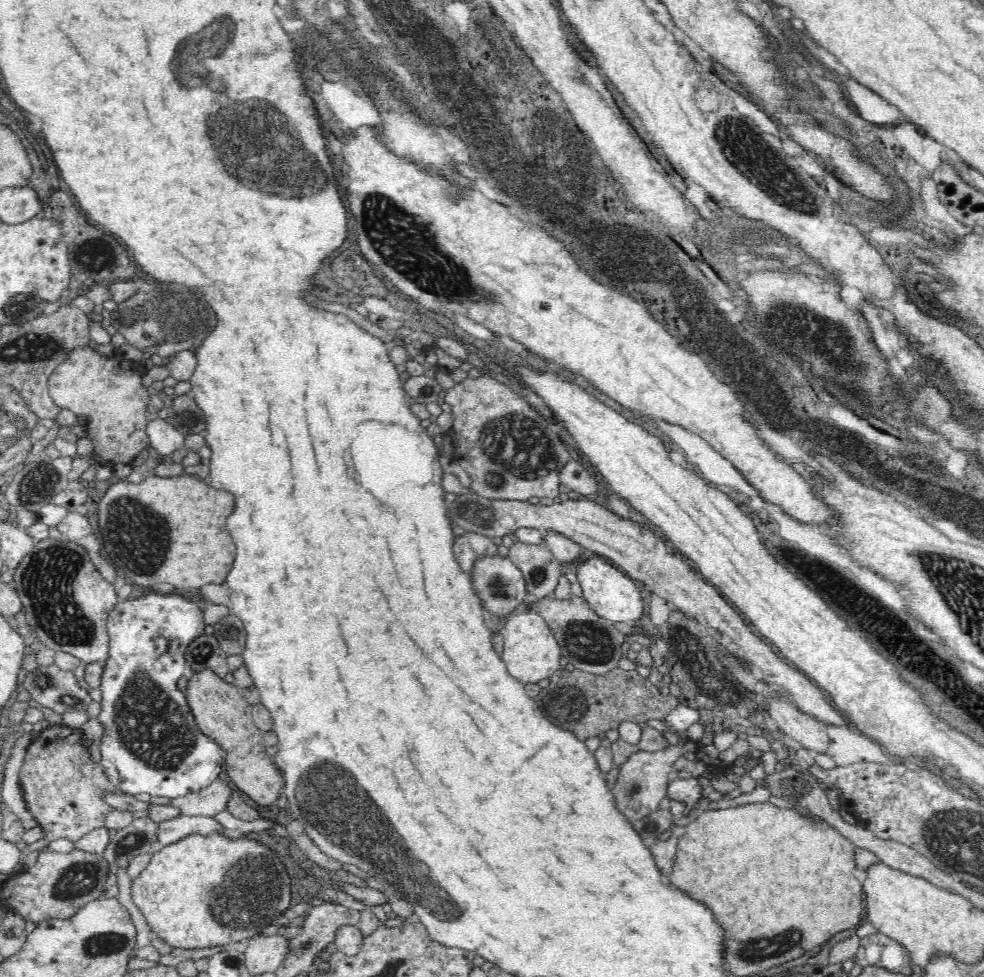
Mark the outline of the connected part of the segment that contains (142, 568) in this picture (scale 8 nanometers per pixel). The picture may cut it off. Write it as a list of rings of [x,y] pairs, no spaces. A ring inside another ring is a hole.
[[[151,474],[140,484],[127,480],[110,483],[104,496],[98,500],[98,514],[95,517],[102,554],[108,554],[105,557],[120,575],[140,586],[166,582],[197,592],[204,584],[220,584],[224,582],[230,562],[234,560],[234,544],[224,526],[230,506],[234,506],[234,496],[230,492],[210,487],[203,480],[186,474],[172,478]]]

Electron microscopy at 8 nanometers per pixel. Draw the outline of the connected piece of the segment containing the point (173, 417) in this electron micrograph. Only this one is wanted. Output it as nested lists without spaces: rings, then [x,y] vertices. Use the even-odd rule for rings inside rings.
[[[192,394],[174,396],[169,400],[166,411],[167,422],[180,430],[185,436],[189,434],[205,435],[206,418]]]

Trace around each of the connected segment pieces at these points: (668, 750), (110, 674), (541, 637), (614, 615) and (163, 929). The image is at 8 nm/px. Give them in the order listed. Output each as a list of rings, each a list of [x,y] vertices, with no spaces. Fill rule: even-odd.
[[[671,743],[653,752],[642,751],[638,747],[620,766],[615,766],[616,780],[610,787],[610,801],[614,803],[614,808],[629,822],[641,824],[658,807],[660,800],[667,796],[667,786],[674,773],[673,764],[678,756],[680,752],[676,752],[676,745]]]
[[[168,593],[168,594],[142,594],[134,600],[120,600],[116,606],[110,610],[107,618],[107,633],[109,634],[109,655],[102,664],[101,677],[101,711],[99,713],[99,720],[103,725],[103,737],[101,738],[101,765],[112,779],[114,783],[121,786],[124,790],[129,790],[131,794],[137,795],[139,793],[148,793],[153,796],[166,796],[176,798],[182,794],[188,794],[194,790],[204,788],[210,784],[214,778],[218,778],[220,768],[222,768],[222,749],[220,745],[210,736],[206,736],[198,725],[194,723],[194,719],[190,717],[190,711],[186,710],[186,699],[182,697],[182,691],[177,689],[177,681],[183,676],[187,669],[186,661],[184,659],[184,646],[194,637],[198,637],[205,627],[202,609],[197,605],[195,600],[188,600],[182,595]]]
[[[528,609],[514,615],[507,614],[502,619],[500,634],[505,640],[501,659],[518,681],[526,683],[538,683],[544,677],[549,677],[559,670],[560,647],[554,639],[554,635],[546,619],[535,609]]]
[[[585,551],[574,560],[571,570],[576,574],[576,582],[582,588],[582,598],[598,613],[598,616],[612,622],[630,622],[641,618],[644,606],[637,582],[628,577],[608,559],[593,551]]]
[[[218,834],[190,835],[151,851],[150,860],[132,880],[130,896],[157,938],[174,949],[205,948],[252,938],[256,932],[254,928],[264,926],[272,916],[288,908],[290,880],[284,866],[260,842],[245,837],[231,839]]]

